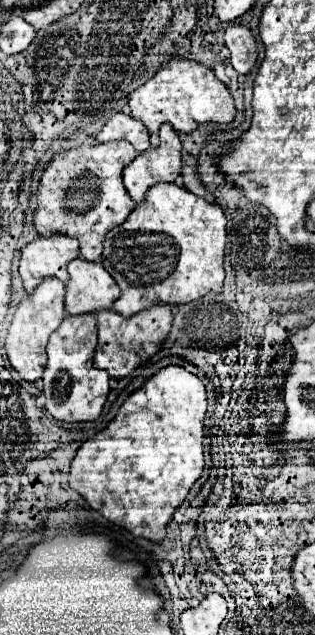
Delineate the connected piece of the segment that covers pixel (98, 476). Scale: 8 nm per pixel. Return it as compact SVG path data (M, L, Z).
M168 365L168 367L160 369L152 379L148 379L148 381L142 385L142 389L134 391L134 393L122 403L118 415L112 419L112 423L108 423L108 427L106 427L104 431L96 433L92 439L88 439L88 441L78 449L78 453L76 453L74 461L72 461L70 475L68 475L68 485L70 485L70 489L74 489L76 493L80 493L80 495L86 499L86 503L88 503L94 511L98 511L102 517L106 517L110 523L128 529L128 531L134 533L136 537L144 537L144 539L148 539L148 541L152 541L152 543L160 543L160 541L164 539L164 535L166 535L166 525L170 523L174 511L184 503L184 499L186 499L188 491L192 489L192 485L202 477L202 471L204 471L204 445L202 445L202 439L204 439L206 407L208 407L206 389L204 389L202 381L200 381L196 375L188 373L186 369L182 369L182 367L178 367L178 365Z

